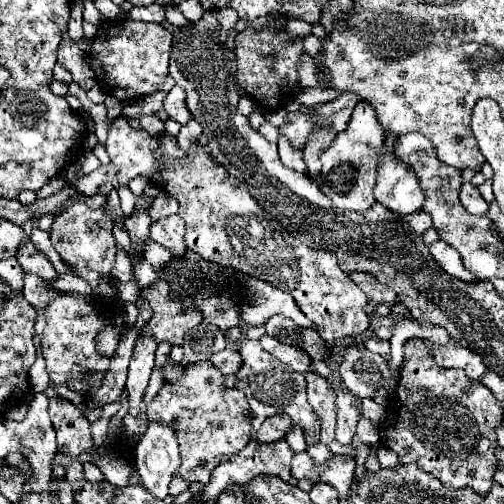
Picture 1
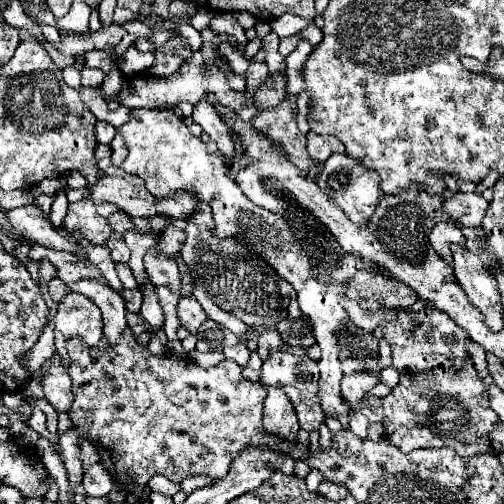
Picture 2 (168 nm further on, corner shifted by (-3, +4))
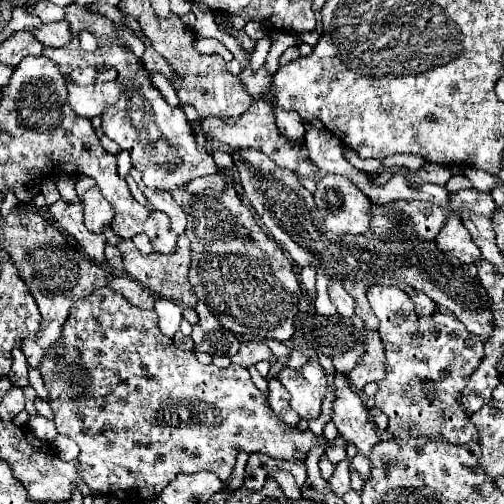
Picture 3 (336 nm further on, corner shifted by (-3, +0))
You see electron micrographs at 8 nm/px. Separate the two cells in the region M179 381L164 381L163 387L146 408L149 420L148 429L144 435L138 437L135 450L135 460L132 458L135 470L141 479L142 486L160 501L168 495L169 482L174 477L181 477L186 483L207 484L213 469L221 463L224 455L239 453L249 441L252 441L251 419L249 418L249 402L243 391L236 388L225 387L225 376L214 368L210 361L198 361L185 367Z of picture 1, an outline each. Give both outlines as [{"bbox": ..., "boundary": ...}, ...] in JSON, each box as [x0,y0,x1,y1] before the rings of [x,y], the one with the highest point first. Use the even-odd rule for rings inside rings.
[{"bbox":[146,361,252,484],"boundary":[[[198,361],[185,367],[179,381],[164,381],[163,387],[146,408],[146,415],[150,423],[167,425],[174,433],[179,447],[181,465],[175,470],[174,477],[181,477],[186,483],[207,484],[213,469],[221,463],[224,455],[239,453],[249,441],[252,441],[251,419],[249,418],[249,402],[243,391],[225,387],[225,376],[214,368],[210,361]]]},{"bbox":[132,422,181,501],"boundary":[[[149,422],[148,427],[132,448],[132,451],[135,450],[135,460],[132,458],[132,462],[143,479],[142,486],[152,496],[164,501],[169,482],[181,465],[178,442],[167,425]]]}]

